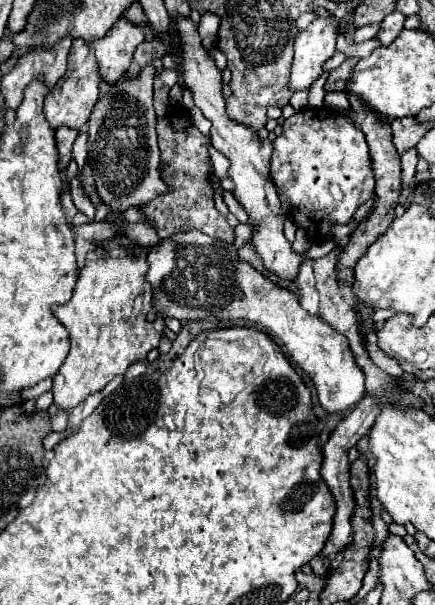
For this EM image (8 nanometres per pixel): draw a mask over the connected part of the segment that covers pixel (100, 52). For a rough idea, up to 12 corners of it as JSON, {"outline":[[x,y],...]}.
{"outline":[[120,17],[92,43],[104,83],[126,77],[144,33]]}

